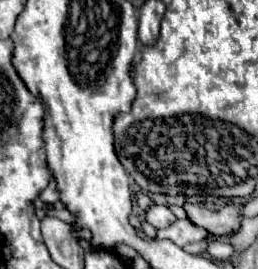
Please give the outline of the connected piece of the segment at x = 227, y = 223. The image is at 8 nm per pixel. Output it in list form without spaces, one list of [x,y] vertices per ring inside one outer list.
[[[185,203],[185,211],[195,225],[203,227],[213,235],[227,235],[229,231],[241,227],[241,209],[237,209],[235,205],[227,205],[223,207],[223,211],[209,211],[201,203],[199,205]]]

